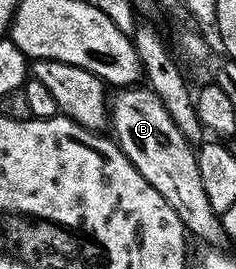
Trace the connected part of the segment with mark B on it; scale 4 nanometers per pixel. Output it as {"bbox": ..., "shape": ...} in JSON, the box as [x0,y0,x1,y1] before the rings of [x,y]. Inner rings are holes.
{"bbox":[109,85,220,245],"shape":[[[133,85],[129,88],[117,90],[109,102],[111,134],[114,142],[120,147],[121,153],[129,159],[146,177],[162,197],[178,213],[185,228],[192,231],[200,239],[205,239],[208,245],[216,245],[216,227],[220,223],[220,215],[210,207],[206,197],[202,176],[199,173],[197,148],[174,125],[174,117],[166,109],[165,103],[151,91],[151,88],[142,85]]]}

